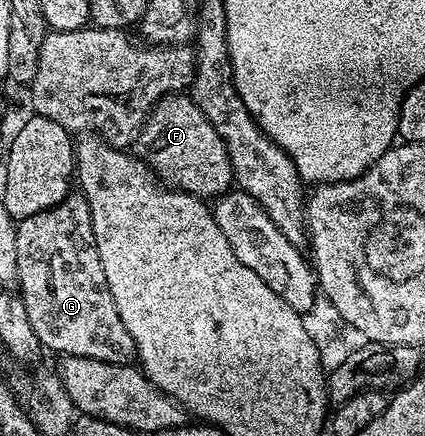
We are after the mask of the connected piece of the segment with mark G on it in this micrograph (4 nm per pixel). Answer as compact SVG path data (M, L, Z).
M71 191L64 202L17 221L16 227L16 282L24 298L24 306L28 306L28 322L32 322L32 330L36 330L36 338L40 338L43 349L50 351L51 348L57 354L65 356L96 358L100 362L131 363L136 356L132 334L128 334L124 321L116 310L112 290L108 290L108 278L104 278L104 266L100 262L100 250L96 246L92 230L92 214L81 191Z

